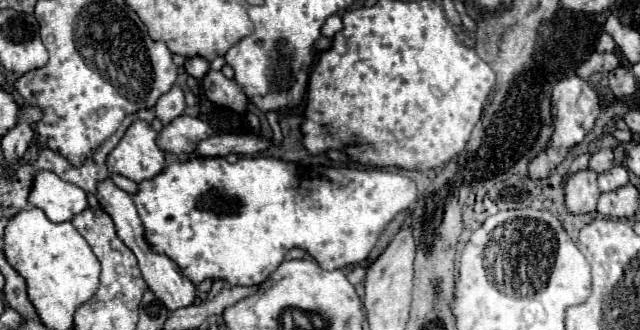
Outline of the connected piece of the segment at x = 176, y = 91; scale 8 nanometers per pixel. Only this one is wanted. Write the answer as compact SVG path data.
M174 85L166 95L162 95L154 107L156 117L162 121L162 125L168 125L170 121L174 121L176 117L180 117L186 109L186 99L184 99L184 91Z

